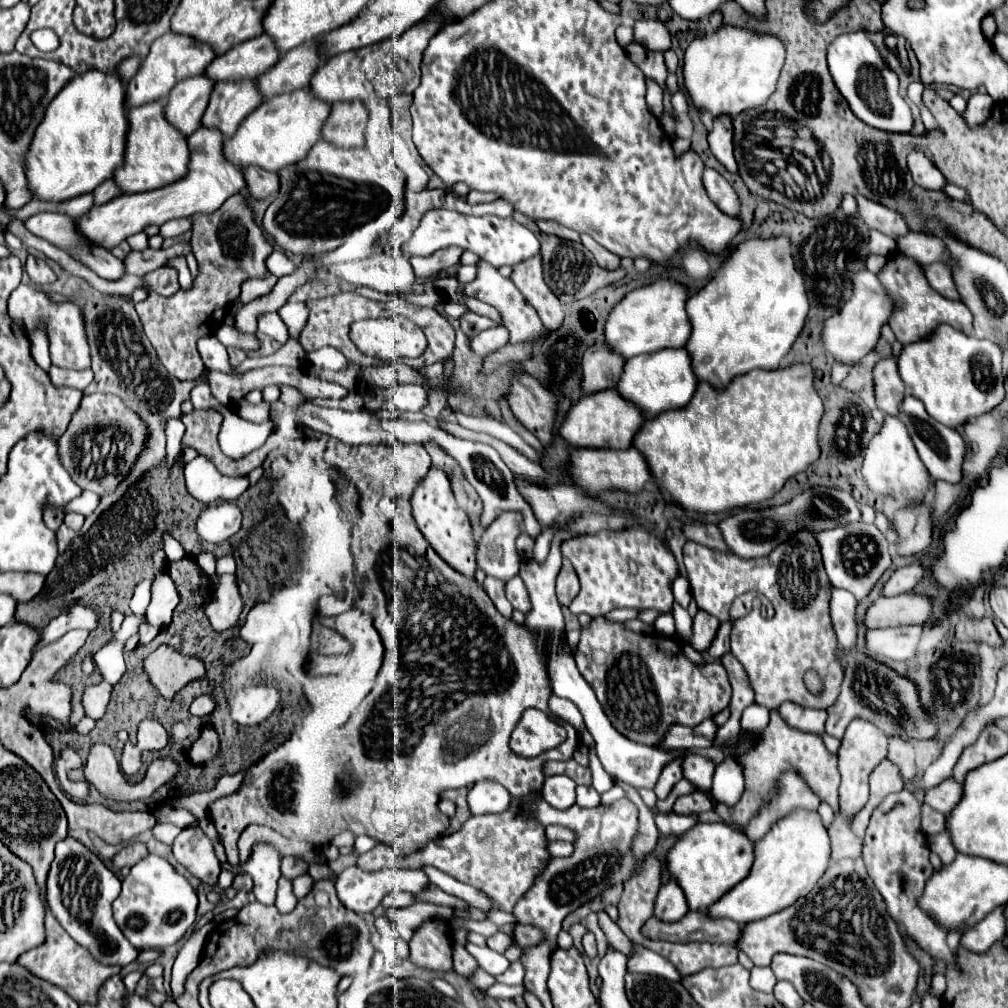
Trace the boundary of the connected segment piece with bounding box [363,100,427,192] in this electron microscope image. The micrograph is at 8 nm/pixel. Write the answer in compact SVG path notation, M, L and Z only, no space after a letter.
M365 100L369 108L369 130L367 130L367 150L373 156L385 154L393 158L407 176L407 190L423 190L427 186L425 170L415 162L409 152L407 142L391 124L391 106L387 100Z

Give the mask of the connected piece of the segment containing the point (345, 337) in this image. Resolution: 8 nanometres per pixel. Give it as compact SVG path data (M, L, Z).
M341 292L341 294L335 294L335 296L321 298L321 300L309 300L307 308L309 308L309 320L307 320L307 324L305 324L305 328L301 330L301 336L299 336L299 344L303 346L303 350L319 350L323 346L333 346L339 352L343 352L355 366L359 366L355 362L355 358L359 358L361 352L357 350L357 346L349 338L349 326L355 320L379 318L379 316L385 314L385 302L367 300L367 298L361 298L353 292Z

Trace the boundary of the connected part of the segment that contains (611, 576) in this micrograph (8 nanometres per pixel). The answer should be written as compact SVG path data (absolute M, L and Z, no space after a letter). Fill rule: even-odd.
M643 526L601 530L591 536L563 542L561 552L573 564L581 582L581 590L569 606L575 616L603 616L615 608L655 608L661 612L671 610L673 594L669 590L669 582L677 576L679 568L675 556L651 530Z

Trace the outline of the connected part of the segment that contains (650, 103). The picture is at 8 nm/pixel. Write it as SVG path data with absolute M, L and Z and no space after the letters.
M647 80L647 108L653 112L655 118L661 118L661 114L663 114L661 98L663 98L661 88L657 88L657 84L653 84L653 80Z

